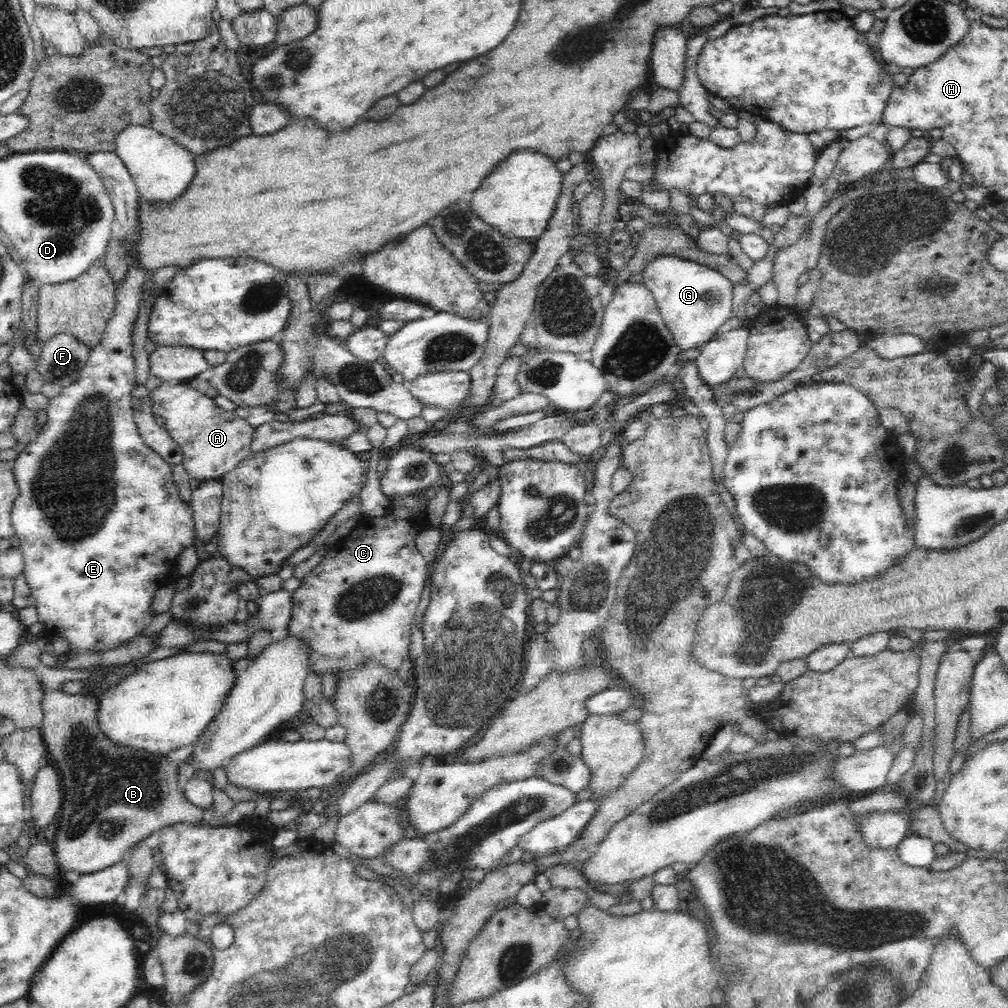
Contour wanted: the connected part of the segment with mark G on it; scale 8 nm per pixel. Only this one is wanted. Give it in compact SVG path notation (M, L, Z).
M660 253L642 268L643 284L651 289L660 316L682 351L701 348L731 316L734 283L708 265Z

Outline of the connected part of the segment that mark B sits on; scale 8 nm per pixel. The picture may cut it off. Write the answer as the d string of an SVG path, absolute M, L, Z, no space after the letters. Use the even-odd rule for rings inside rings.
M44 684L44 700L43 700L43 721L40 724L40 731L43 736L43 741L46 745L46 752L50 752L50 756L54 758L56 766L58 766L58 772L62 774L62 780L64 780L63 792L63 805L62 805L62 820L58 820L56 839L53 844L57 865L59 866L61 873L66 873L68 870L74 870L80 874L88 874L92 872L98 872L104 870L104 868L112 866L120 861L122 857L128 857L130 849L138 844L141 840L148 838L148 834L158 834L158 830L162 830L164 827L170 826L174 823L198 823L202 819L207 818L206 812L202 808L198 808L187 800L186 793L182 794L178 790L178 770L174 766L168 764L166 756L152 756L152 752L147 752L147 749L128 748L127 746L120 746L115 744L114 740L110 740L106 733L104 733L99 724L99 704L98 698L94 698L93 694L66 694L62 691L52 691ZM102 822L114 822L114 824L126 824L126 826L106 826L106 830L102 828Z

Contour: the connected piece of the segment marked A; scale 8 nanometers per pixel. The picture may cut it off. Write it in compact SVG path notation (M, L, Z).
M163 381L150 391L153 414L164 418L164 428L170 433L183 452L181 465L189 478L196 480L220 480L248 456L251 450L254 427L247 420L236 416L234 411L222 410L210 396L202 394L188 383Z

